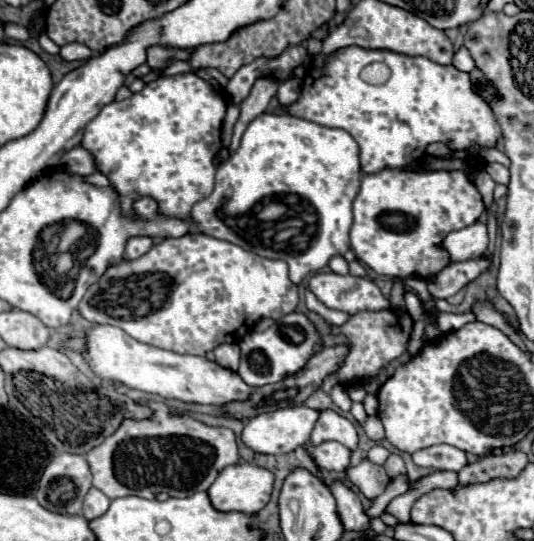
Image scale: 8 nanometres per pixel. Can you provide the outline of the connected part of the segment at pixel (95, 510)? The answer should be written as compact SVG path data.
M91 489L87 493L87 497L85 497L85 503L83 503L83 515L89 521L93 521L93 519L105 515L107 509L109 509L109 505L111 505L111 501L99 489Z

